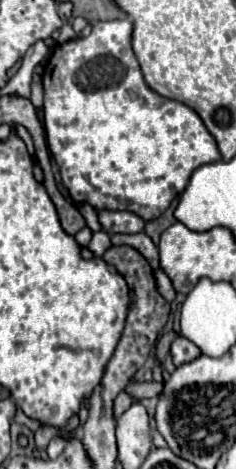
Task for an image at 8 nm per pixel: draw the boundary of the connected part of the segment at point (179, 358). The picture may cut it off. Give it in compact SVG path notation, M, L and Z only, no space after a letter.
M177 336L177 338L173 340L173 344L171 344L169 354L171 354L171 358L173 358L173 364L175 364L175 366L181 366L181 364L187 364L187 362L195 360L201 352L199 352L199 348L197 348L193 342L189 342L189 340L183 338L183 336Z

